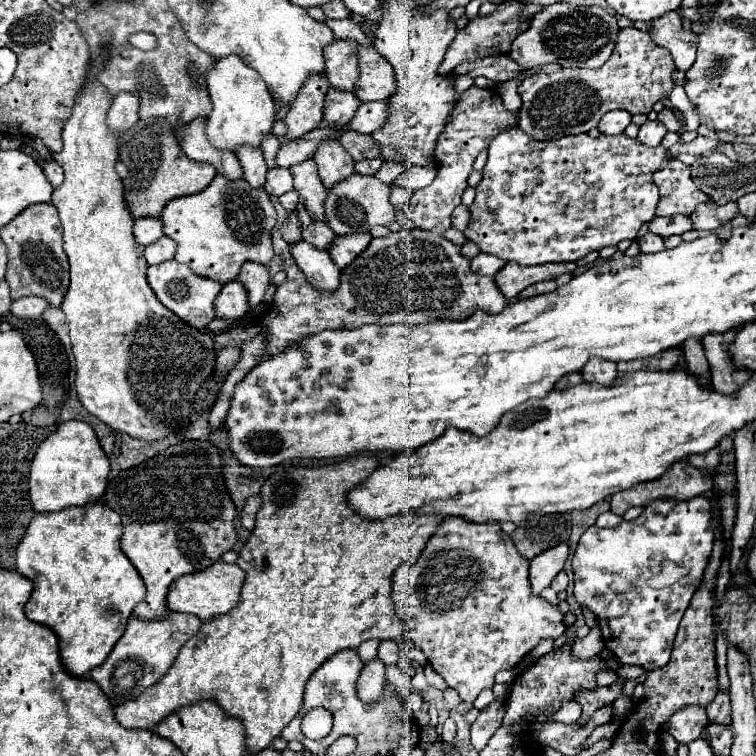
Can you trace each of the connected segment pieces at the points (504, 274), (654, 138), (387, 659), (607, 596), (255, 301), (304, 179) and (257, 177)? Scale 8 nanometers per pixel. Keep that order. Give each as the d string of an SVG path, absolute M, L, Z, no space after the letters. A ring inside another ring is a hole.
M507 262L505 268L495 274L495 282L507 300L515 300L517 294L527 286L541 280L553 280L561 274L573 274L575 268L577 268L575 262L539 264L539 266L519 266Z
M647 120L641 128L639 128L639 142L647 144L647 146L659 146L663 136L667 134L667 128L663 122L659 120Z
M385 640L379 644L379 652L377 652L377 658L385 664L385 666L391 666L391 664L397 664L397 658L399 658L399 650L397 650L397 644L391 642L391 640Z
M697 496L685 502L671 502L671 500L655 500L651 502L643 514L631 522L621 522L617 528L597 528L589 526L575 550L573 556L573 572L575 572L575 586L573 596L575 600L589 608L599 622L599 628L603 632L605 646L621 660L621 664L637 664L645 670L661 668L669 662L673 640L679 628L679 622L683 618L683 612L687 610L693 592L701 584L701 576L705 570L705 564L711 556L713 548L713 528L711 528L711 504L705 496ZM673 556L689 556L689 580L685 576L685 590L687 596L673 596L673 588L661 588L653 590L647 586L647 578L659 568L663 560L675 560Z
M253 262L253 264L243 266L237 280L245 286L245 290L249 294L249 308L255 308L255 306L259 306L263 302L263 294L265 294L267 286L269 286L271 276L269 276L269 272L267 272L267 268L263 264Z
M305 160L305 164L297 164L295 168L291 168L291 174L295 178L295 190L301 196L295 210L301 226L305 228L313 222L325 222L327 188L323 188L323 182L317 176L315 162Z
M243 148L239 152L239 162L243 168L243 178L249 182L251 188L265 188L265 174L267 166L263 164L263 152L255 152L255 148Z

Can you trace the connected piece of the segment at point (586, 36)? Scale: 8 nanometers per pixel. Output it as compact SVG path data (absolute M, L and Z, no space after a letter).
M551 4L535 14L531 26L515 38L507 56L521 68L541 68L549 62L575 68L597 68L611 56L617 32L619 24L615 14L603 10L601 6Z

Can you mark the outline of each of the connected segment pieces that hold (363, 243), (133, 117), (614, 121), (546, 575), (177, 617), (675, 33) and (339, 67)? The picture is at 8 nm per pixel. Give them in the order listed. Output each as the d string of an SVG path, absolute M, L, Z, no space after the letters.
M365 232L363 236L341 236L341 238L335 238L335 244L331 246L329 254L333 262L343 270L359 256L359 252L367 248L369 242L371 242L369 232Z
M121 92L113 98L113 104L107 112L107 126L115 136L125 134L135 122L137 122L137 110L139 110L139 98L129 92Z
M615 110L615 112L607 112L607 116L599 120L597 128L601 134L615 136L615 134L621 134L629 124L631 124L631 114L623 110Z
M559 544L555 548L549 548L547 552L535 556L529 566L529 582L531 590L535 594L541 594L545 588L549 588L551 580L563 570L563 564L567 560L567 544Z
M173 612L171 618L153 620L153 622L145 622L145 620L139 620L133 616L127 624L123 638L115 644L115 648L107 656L105 664L95 666L91 670L91 678L97 684L101 684L101 690L109 696L111 702L123 704L127 700L133 700L167 672L167 668L173 664L179 648L189 638L193 638L201 630L201 626L203 626L203 622L197 616L179 614L179 612Z
M671 10L651 20L649 24L651 24L649 36L653 38L653 42L659 46L665 46L671 52L675 66L679 70L687 70L695 60L697 40L691 32L681 28L681 16L677 14L677 10Z
M337 40L325 48L325 70L327 80L333 88L353 92L355 82L359 80L359 66L357 66L357 42L351 40Z

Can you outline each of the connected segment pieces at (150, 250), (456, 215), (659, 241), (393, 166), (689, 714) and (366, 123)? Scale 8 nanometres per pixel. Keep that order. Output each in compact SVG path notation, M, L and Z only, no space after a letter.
M161 236L155 244L145 248L147 264L161 264L173 260L173 256L175 256L175 242L171 242L167 236Z
M459 206L459 208L455 208L455 212L453 212L453 228L457 228L457 230L465 230L467 226L469 226L469 208L465 208L465 206Z
M651 232L639 236L637 244L641 246L641 252L645 252L645 254L655 254L655 252L663 252L665 250L665 240L661 236L651 234Z
M385 162L385 164L381 166L381 170L375 174L375 178L391 186L403 170L405 170L405 166L403 166L403 164L399 164L399 162Z
M687 706L675 712L669 722L665 724L665 730L681 744L689 744L691 740L697 740L703 726L707 726L707 714L701 706Z
M383 100L361 102L349 128L355 132L361 132L361 134L371 134L371 132L375 132L375 128L381 128L385 124L385 118L387 118L387 102L383 102Z

